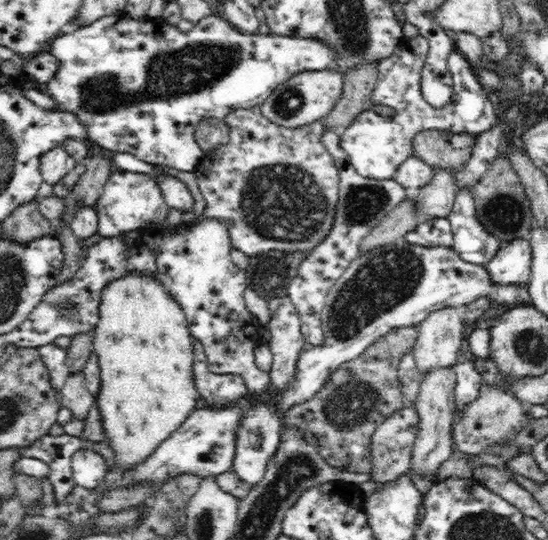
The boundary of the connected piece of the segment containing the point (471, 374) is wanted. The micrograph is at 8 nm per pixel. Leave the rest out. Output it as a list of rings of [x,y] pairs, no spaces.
[[[461,358],[460,362],[453,366],[453,369],[456,371],[454,390],[456,412],[461,412],[464,406],[471,404],[479,396],[481,377],[473,360]]]

